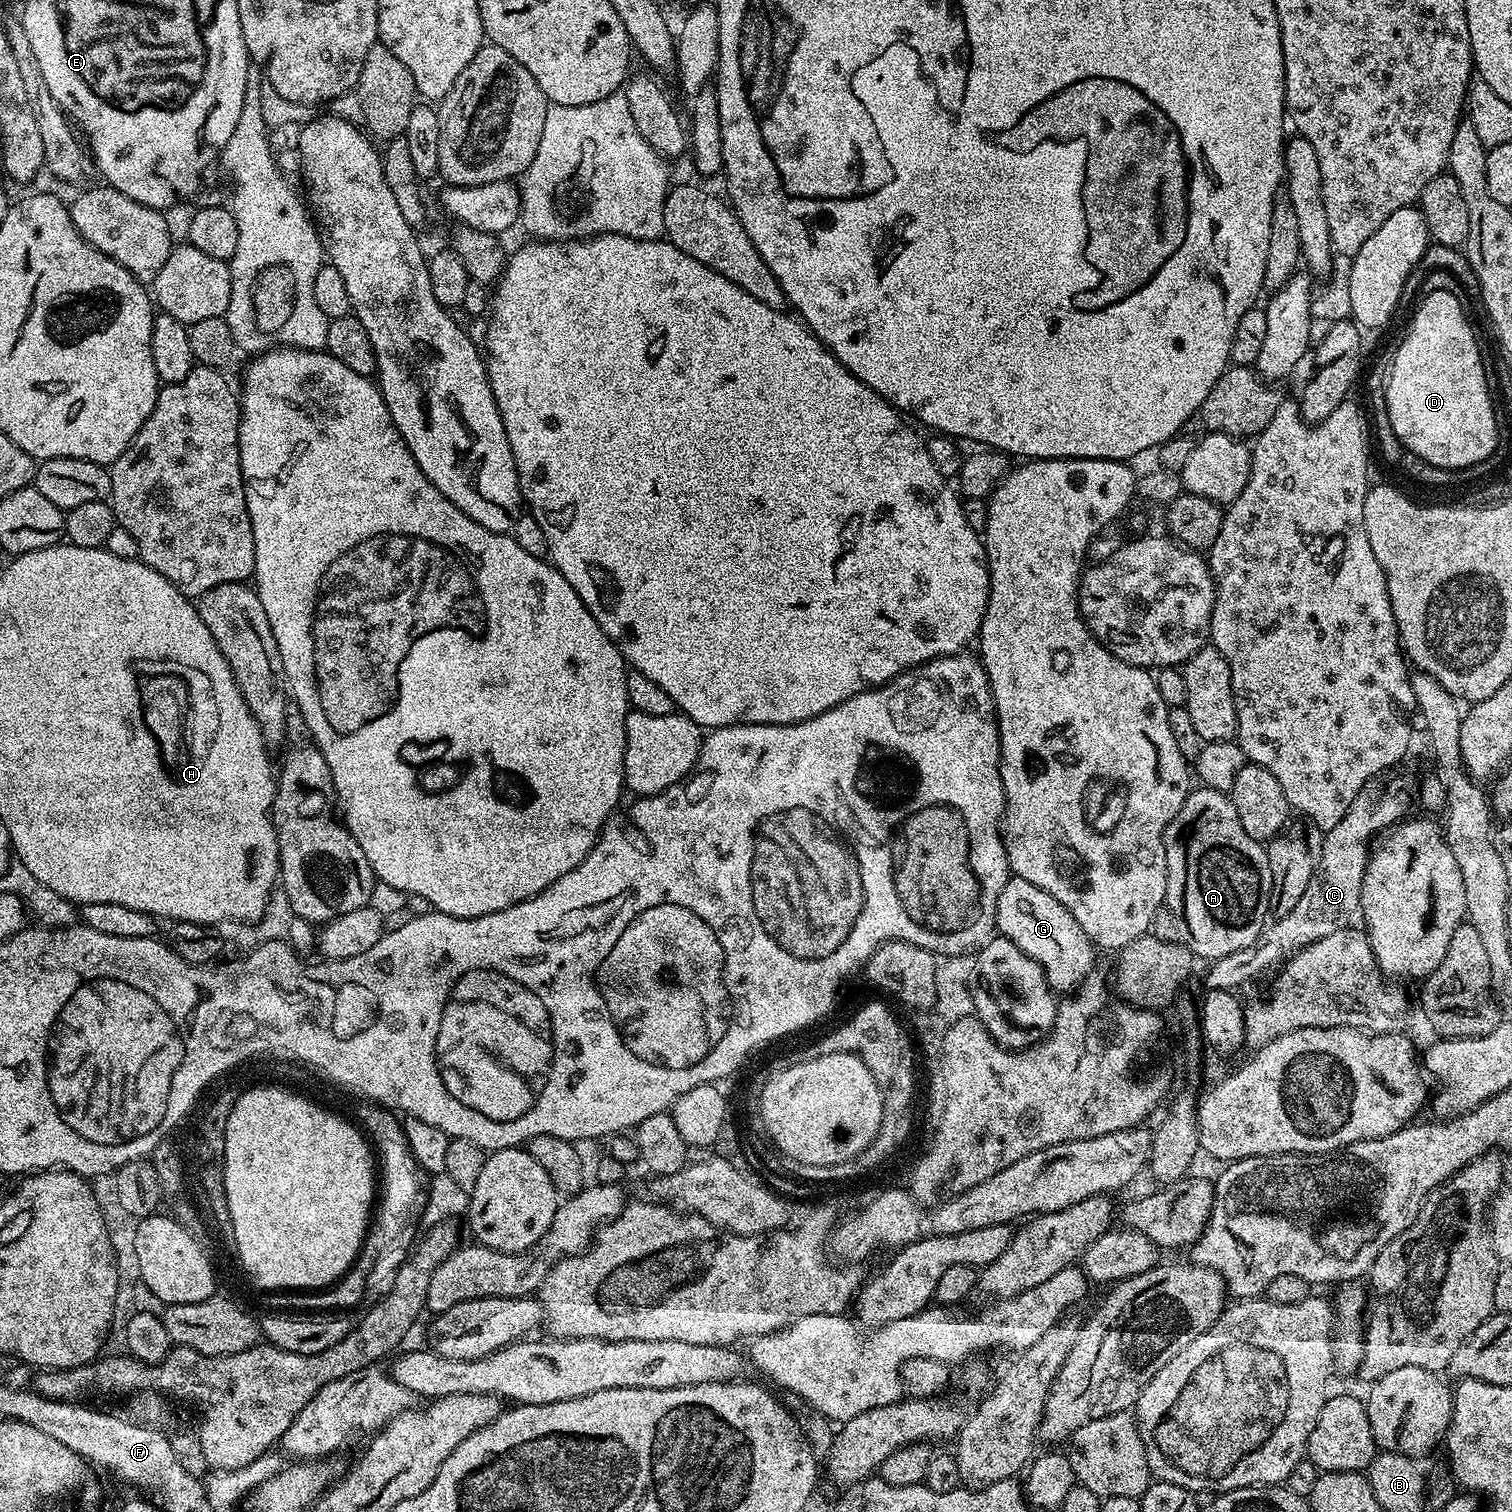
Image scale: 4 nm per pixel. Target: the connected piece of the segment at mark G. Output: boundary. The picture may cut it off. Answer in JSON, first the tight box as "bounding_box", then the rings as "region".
{"bounding_box":[995,876,1094,993],"region":[[[1020,876],[1009,878],[1006,886],[1002,886],[1002,894],[998,894],[995,931],[1014,942],[1022,954],[1028,954],[1034,962],[1038,962],[1053,993],[1071,993],[1093,971],[1094,945],[1074,914],[1070,914],[1058,898],[1046,894],[1046,890],[1038,890],[1034,882],[1026,882]]]}

